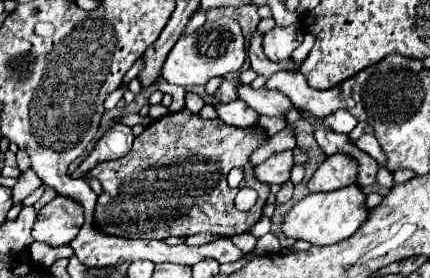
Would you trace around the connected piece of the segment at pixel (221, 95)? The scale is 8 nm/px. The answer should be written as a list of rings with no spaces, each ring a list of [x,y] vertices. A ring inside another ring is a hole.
[[[226,79],[218,87],[218,91],[212,95],[205,93],[204,86],[193,86],[191,91],[200,95],[206,104],[213,105],[216,103],[226,103],[226,101],[234,101],[236,99],[236,85],[238,85],[238,79],[230,79],[230,81]]]

